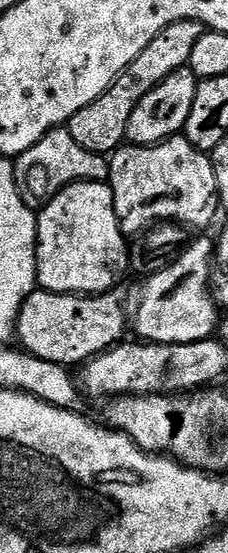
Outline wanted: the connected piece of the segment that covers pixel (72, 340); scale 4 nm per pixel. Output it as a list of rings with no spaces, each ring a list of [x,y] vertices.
[[[36,288],[25,300],[19,313],[17,342],[26,353],[37,356],[41,360],[49,360],[58,366],[68,368],[82,367],[83,363],[98,354],[104,354],[112,346],[124,341],[123,334],[129,330],[129,310],[123,307],[123,298],[119,292],[80,296],[78,294],[51,294],[47,290]]]

